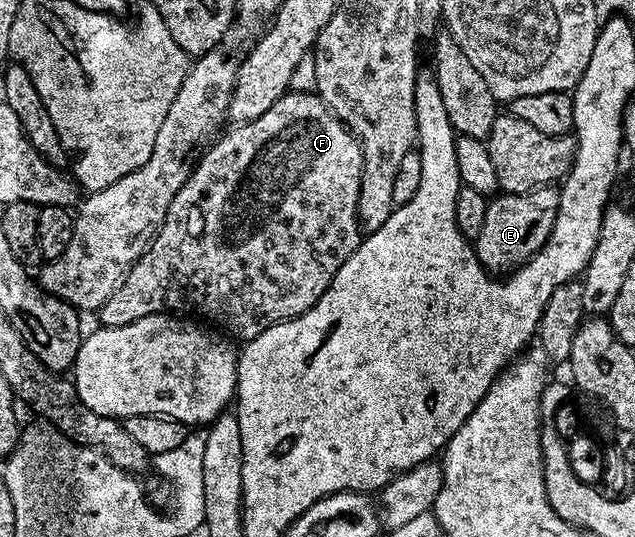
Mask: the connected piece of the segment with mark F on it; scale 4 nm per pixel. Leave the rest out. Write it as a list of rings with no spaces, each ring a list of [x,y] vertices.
[[[287,92],[283,98],[276,100],[276,104],[272,104],[272,108],[264,112],[264,116],[256,116],[256,120],[243,122],[230,128],[234,130],[228,131],[227,129],[205,151],[207,154],[202,159],[201,157],[197,159],[188,180],[180,188],[180,192],[176,192],[166,213],[164,224],[158,229],[157,236],[150,241],[148,249],[138,257],[134,267],[124,276],[116,292],[112,292],[112,296],[108,296],[108,300],[104,300],[104,304],[96,311],[96,318],[99,318],[102,326],[123,326],[153,314],[198,310],[200,317],[207,318],[208,321],[215,322],[218,326],[223,326],[227,330],[225,333],[231,339],[249,340],[260,336],[260,332],[276,324],[287,322],[290,318],[308,312],[320,300],[320,296],[330,287],[336,272],[344,264],[344,260],[352,256],[352,252],[364,237],[358,224],[358,197],[362,183],[362,145],[359,144],[351,130],[340,119],[334,117],[334,113],[322,103],[317,93],[294,93]]]

